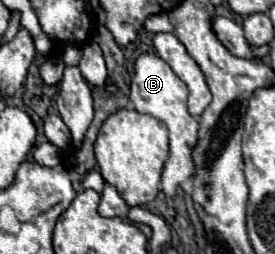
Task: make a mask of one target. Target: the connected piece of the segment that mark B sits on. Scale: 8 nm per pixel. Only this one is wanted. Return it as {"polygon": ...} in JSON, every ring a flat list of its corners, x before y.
{"polygon":[[145,53,145,55,137,57,137,61,135,61,135,73,133,73,133,83,131,83,131,101,139,113,147,113,147,115,161,119,169,129,171,151,169,151,169,159,163,167,161,185,163,185,163,193,167,197,175,197,179,185,195,175,193,149,197,145,199,123,187,111,187,85,171,71,171,67,163,59,159,59,153,53]]}

